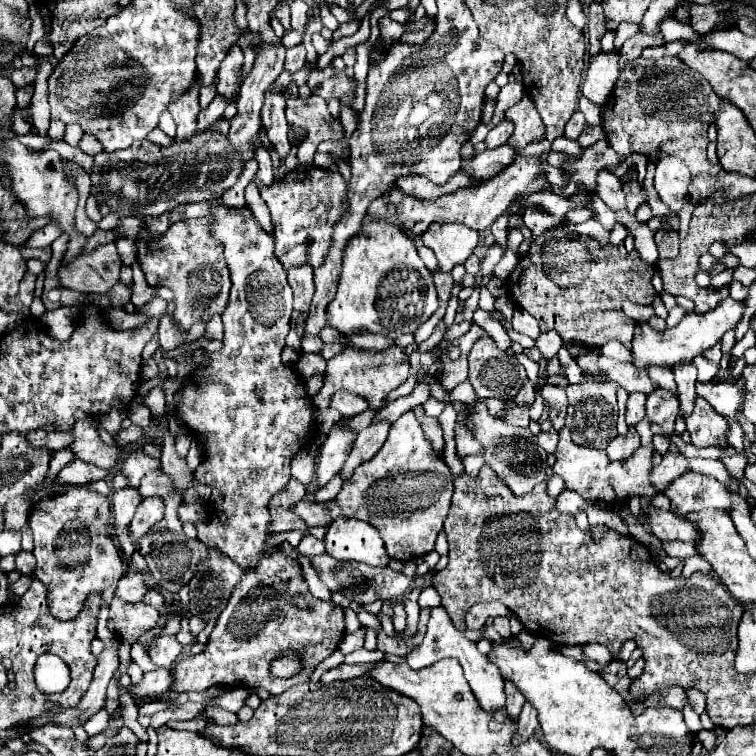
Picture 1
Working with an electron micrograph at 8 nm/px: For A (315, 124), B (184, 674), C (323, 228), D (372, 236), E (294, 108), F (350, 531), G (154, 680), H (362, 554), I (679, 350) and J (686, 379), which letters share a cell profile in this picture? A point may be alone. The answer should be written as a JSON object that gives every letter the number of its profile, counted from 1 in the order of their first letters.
{"A":1,"B":2,"C":3,"D":4,"E":1,"F":5,"G":6,"H":5,"I":7,"J":8}

